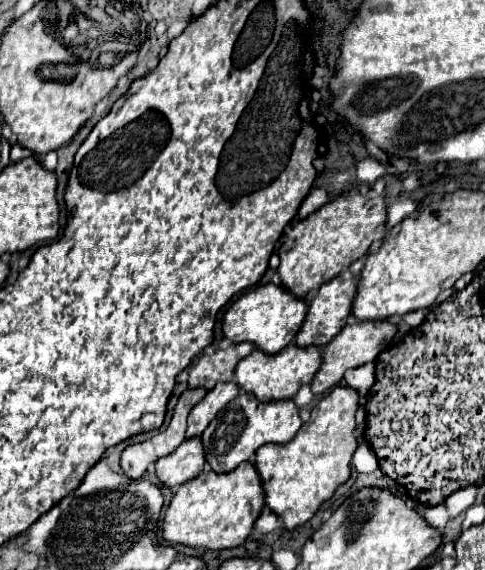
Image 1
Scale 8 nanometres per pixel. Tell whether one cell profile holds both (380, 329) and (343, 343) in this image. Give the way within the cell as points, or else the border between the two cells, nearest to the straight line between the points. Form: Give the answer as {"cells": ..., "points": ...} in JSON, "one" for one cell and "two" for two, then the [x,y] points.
{"cells":"one","points":[[364,344]]}

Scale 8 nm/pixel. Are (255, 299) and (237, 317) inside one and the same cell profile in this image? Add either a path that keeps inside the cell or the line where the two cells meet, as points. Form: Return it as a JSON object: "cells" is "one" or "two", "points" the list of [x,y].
{"cells":"one","points":[[238,311]]}

